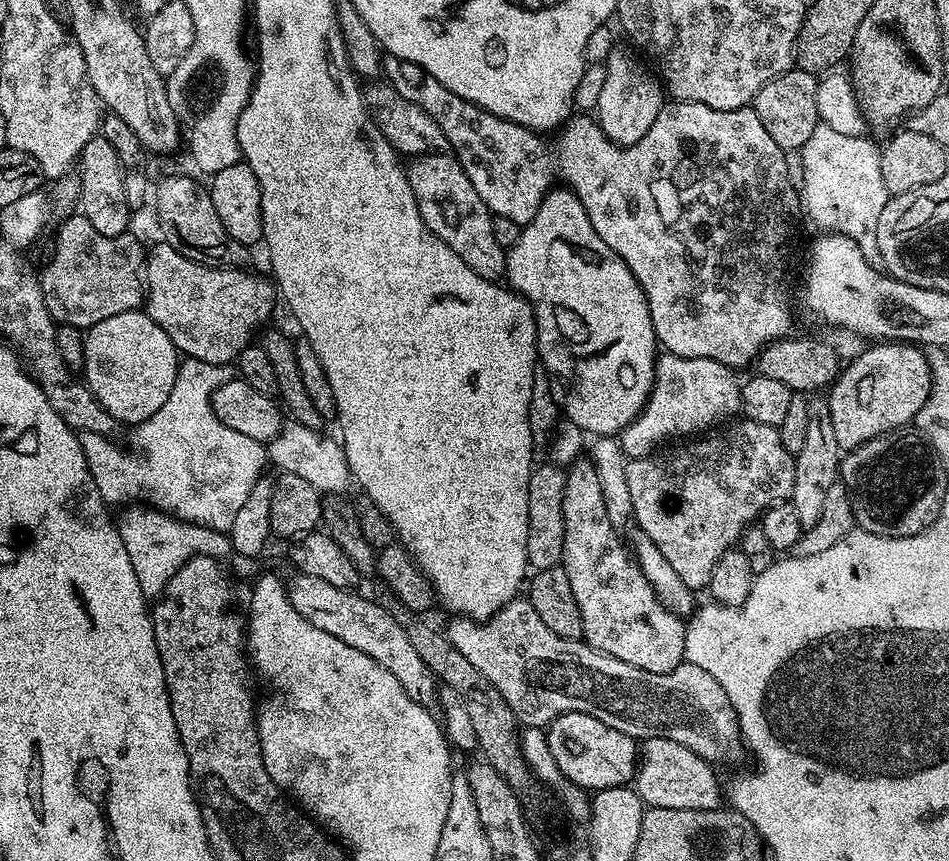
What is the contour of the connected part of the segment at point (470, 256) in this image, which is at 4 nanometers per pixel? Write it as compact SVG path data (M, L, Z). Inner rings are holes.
M455 155L417 156L407 165L406 171L424 225L442 238L442 242L446 242L446 246L450 246L450 250L454 250L454 254L474 270L474 274L493 282L499 281L505 275L506 249L494 242L493 215L486 202L478 198L478 190L470 186L470 178Z

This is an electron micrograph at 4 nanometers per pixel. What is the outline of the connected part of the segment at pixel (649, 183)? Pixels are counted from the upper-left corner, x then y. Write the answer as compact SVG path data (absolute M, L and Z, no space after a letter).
M690 101L668 102L661 108L654 126L646 130L638 142L627 146L615 144L601 130L591 115L576 114L559 129L556 140L556 168L567 187L573 189L576 197L586 206L586 214L598 230L598 238L614 250L618 258L634 274L646 294L650 310L650 322L654 326L659 347L665 353L682 358L710 358L727 368L741 370L759 357L760 351L774 340L785 339L792 328L792 308L788 305L788 263L792 260L792 239L796 236L796 215L802 212L801 197L788 181L788 160L785 149L770 138L766 126L758 119L755 107L745 106L734 110L714 110Z

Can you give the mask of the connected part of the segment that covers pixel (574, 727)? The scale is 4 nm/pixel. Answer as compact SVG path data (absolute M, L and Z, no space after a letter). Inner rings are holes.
M567 712L547 725L550 751L562 774L578 787L593 793L604 788L625 786L635 777L638 763L638 744L633 737L614 730L590 714Z

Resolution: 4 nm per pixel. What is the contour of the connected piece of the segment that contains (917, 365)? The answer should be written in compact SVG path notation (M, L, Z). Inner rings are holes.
M876 342L872 346L843 365L826 396L834 438L842 450L857 448L870 438L911 425L932 389L928 357L917 345Z

